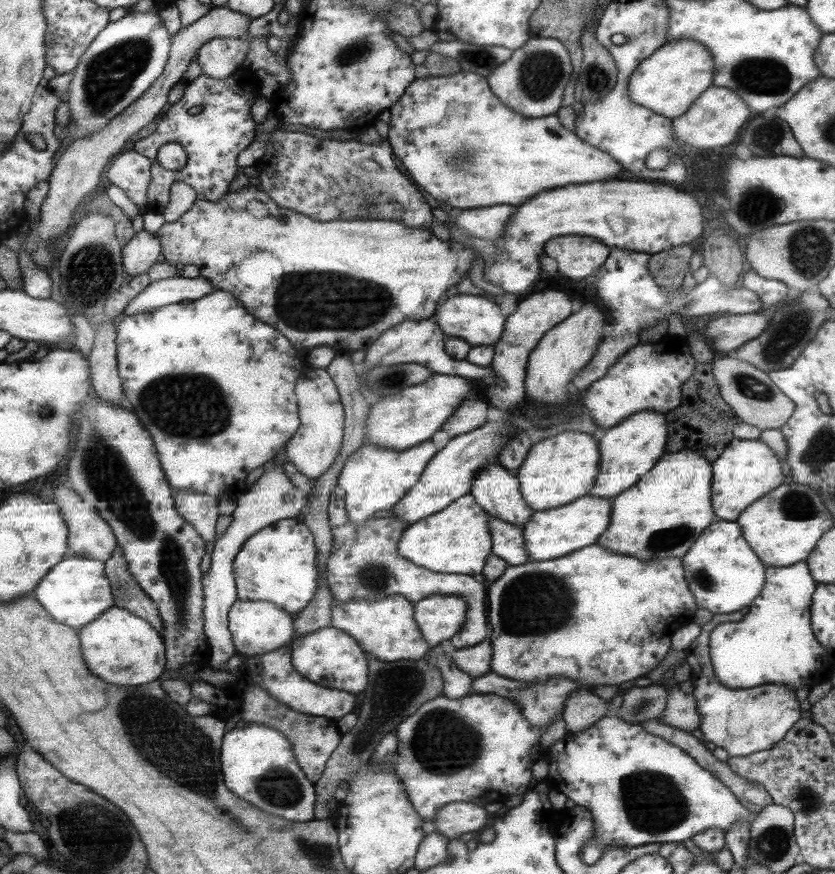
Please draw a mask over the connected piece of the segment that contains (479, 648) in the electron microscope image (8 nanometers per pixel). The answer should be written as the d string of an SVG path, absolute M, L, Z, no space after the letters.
M490 640L478 643L474 646L456 649L450 653L458 668L466 671L473 678L484 676L491 672L493 664L493 644Z

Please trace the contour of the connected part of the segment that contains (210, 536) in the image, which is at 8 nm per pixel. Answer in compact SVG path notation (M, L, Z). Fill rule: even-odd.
M178 491L174 495L177 511L189 521L207 542L216 542L218 500L214 496L190 491Z

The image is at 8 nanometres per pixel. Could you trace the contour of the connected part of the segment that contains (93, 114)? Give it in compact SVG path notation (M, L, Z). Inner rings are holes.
M158 9L128 14L118 22L111 22L84 55L69 92L71 116L79 127L78 138L105 130L114 118L140 99L164 74L168 52L170 32Z

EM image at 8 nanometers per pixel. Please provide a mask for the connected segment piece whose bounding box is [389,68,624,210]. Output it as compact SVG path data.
M463 68L451 77L417 78L389 111L389 139L402 166L422 190L454 208L486 208L494 204L518 206L542 190L608 178L614 180L614 176L624 172L620 170L622 164L610 153L598 152L578 140L576 134L568 132L558 115L524 118L502 102L490 88L487 77Z

